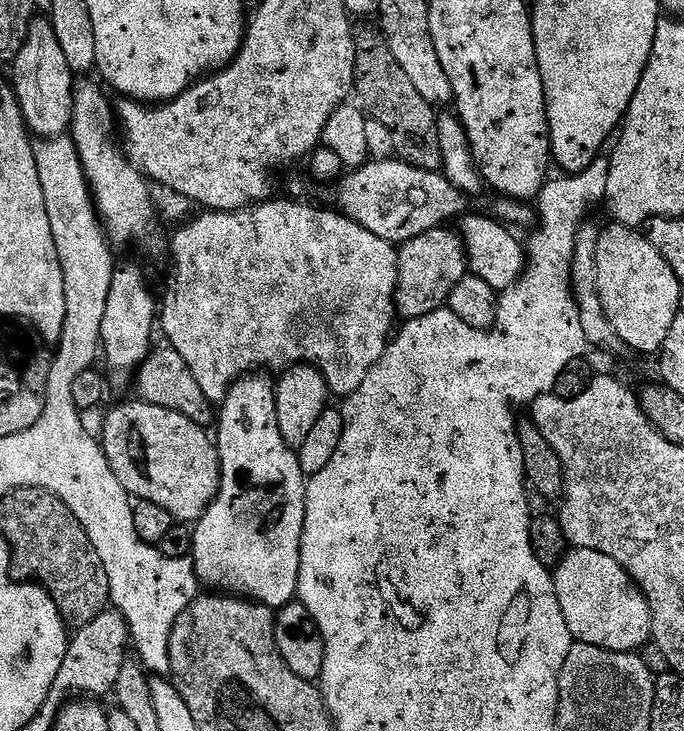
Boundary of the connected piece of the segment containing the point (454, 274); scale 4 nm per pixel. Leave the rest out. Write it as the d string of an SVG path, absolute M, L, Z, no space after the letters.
M441 226L434 230L426 230L426 234L418 234L418 238L410 238L405 244L399 245L398 251L398 286L396 287L396 315L401 321L407 322L414 318L422 318L434 310L445 307L454 290L464 276L469 275L468 255L464 249L464 240L459 231L451 227Z

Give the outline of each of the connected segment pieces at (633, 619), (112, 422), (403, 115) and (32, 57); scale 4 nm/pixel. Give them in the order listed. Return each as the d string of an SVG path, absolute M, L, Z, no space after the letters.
M572 548L556 565L554 579L558 606L562 606L562 618L566 618L573 641L605 648L607 652L636 652L644 643L652 640L652 611L644 591L632 581L622 566L618 566L618 562L614 562L614 558L593 548Z
M139 398L112 408L104 420L102 447L110 462L110 470L122 482L129 497L137 501L154 502L172 515L176 522L195 522L214 502L220 489L220 455L213 437L206 433L205 425L195 424L190 418L162 406L154 406Z
M383 35L356 36L356 82L355 95L360 95L359 103L371 119L382 122L394 138L396 156L405 164L421 168L427 172L440 172L442 154L438 150L438 112L427 104L414 90L410 77L398 66L394 54L389 50Z
M33 18L22 42L22 50L18 50L18 58L14 58L10 65L10 83L16 91L18 106L24 115L24 124L33 137L55 140L71 129L74 95L72 79L73 70L66 62L62 48L58 46L51 19Z

